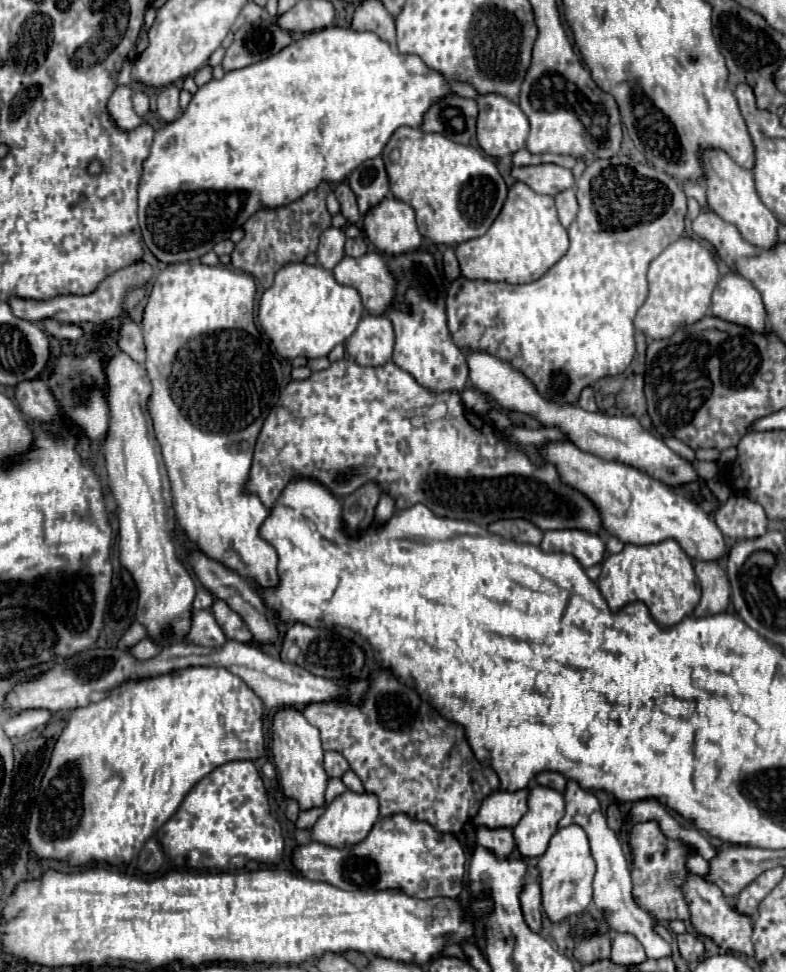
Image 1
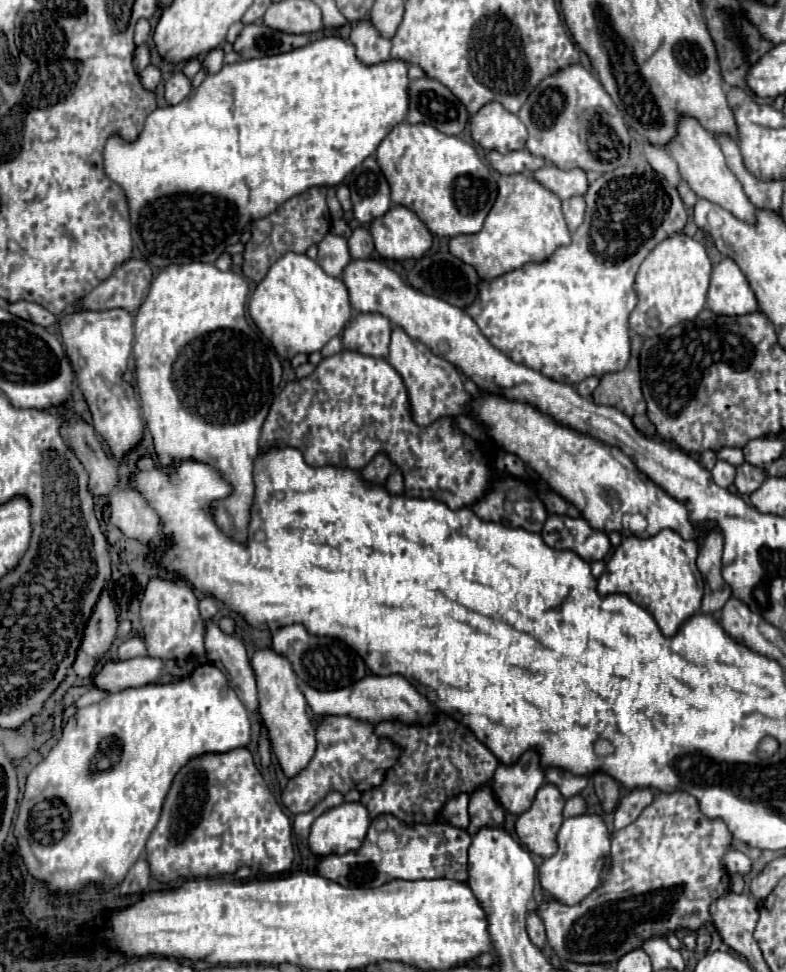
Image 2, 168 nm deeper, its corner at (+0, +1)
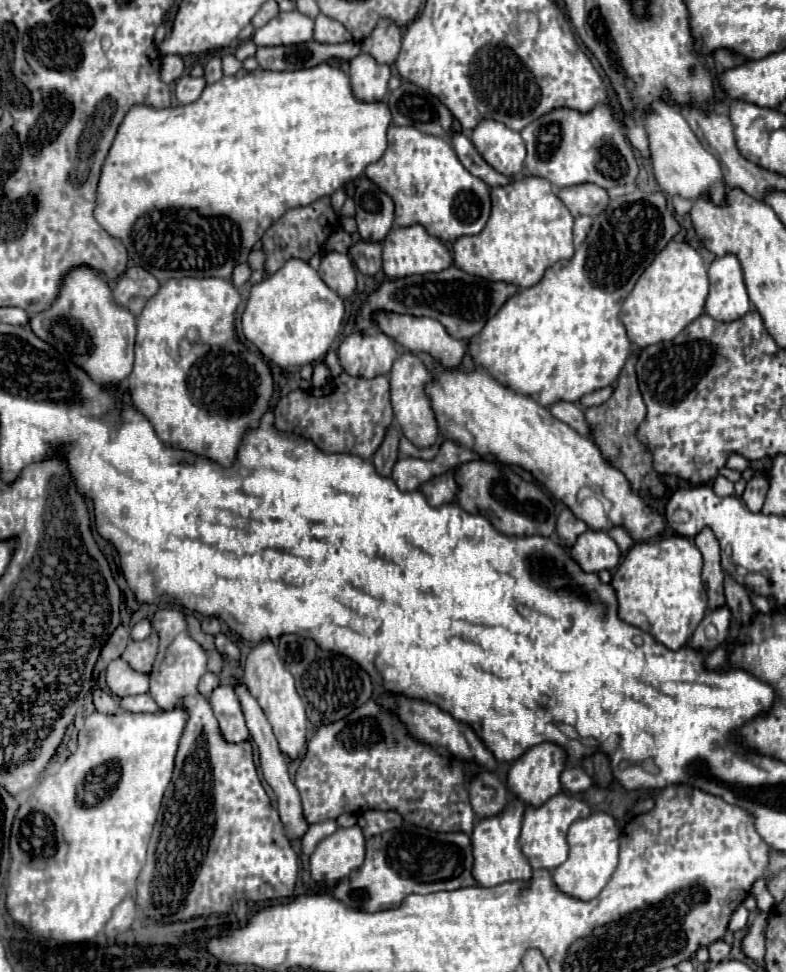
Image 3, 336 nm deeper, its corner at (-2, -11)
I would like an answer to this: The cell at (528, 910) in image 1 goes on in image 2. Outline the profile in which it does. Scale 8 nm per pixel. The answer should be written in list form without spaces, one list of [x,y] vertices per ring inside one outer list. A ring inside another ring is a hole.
[[[529,912],[527,916],[527,934],[529,934],[529,940],[537,948],[545,948],[545,926],[543,926],[543,920],[535,912]]]

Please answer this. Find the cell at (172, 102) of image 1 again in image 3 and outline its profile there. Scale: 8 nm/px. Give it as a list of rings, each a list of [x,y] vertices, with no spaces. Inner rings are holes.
[[[183,76],[175,84],[175,96],[179,104],[191,104],[195,102],[205,88],[203,78],[193,78],[193,76]]]

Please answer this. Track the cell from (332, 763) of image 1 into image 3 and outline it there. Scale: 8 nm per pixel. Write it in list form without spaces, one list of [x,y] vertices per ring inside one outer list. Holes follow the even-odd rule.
[[[375,700],[363,704],[349,718],[321,726],[315,732],[315,736],[309,740],[305,756],[301,758],[295,776],[295,788],[301,794],[303,816],[309,824],[337,818],[345,812],[363,814],[367,810],[399,810],[407,822],[435,832],[471,834],[475,826],[475,814],[469,804],[467,784],[463,786],[461,766],[451,766],[447,758],[443,758],[443,754],[439,754],[435,748],[411,738],[399,718],[375,704]]]

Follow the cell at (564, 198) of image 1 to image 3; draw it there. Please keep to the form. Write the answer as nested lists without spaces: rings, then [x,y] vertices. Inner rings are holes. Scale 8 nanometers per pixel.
[[[577,216],[575,224],[573,224],[573,240],[575,240],[575,248],[585,240],[589,228],[591,228],[593,218],[591,216]]]

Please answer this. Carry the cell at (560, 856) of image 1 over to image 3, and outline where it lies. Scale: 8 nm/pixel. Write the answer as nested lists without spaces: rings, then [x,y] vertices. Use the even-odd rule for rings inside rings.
[[[597,812],[597,814],[591,814],[589,818],[575,822],[569,828],[567,842],[569,842],[569,858],[559,868],[555,868],[553,882],[563,894],[571,898],[577,898],[583,902],[593,900],[603,890],[603,886],[609,882],[617,866],[619,828],[609,814]]]

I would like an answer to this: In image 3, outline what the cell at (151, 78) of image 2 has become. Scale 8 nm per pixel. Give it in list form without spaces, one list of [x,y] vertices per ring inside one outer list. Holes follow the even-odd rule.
[[[165,56],[163,64],[161,64],[161,80],[165,84],[171,84],[173,80],[177,80],[183,72],[183,58],[181,56]]]

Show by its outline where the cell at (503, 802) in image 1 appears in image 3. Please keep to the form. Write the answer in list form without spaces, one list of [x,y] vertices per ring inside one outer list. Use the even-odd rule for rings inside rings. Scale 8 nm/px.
[[[543,742],[539,746],[533,746],[531,750],[527,750],[511,768],[509,768],[509,774],[507,774],[507,788],[509,792],[519,798],[521,802],[525,802],[527,806],[533,806],[533,808],[539,808],[543,806],[551,796],[555,796],[559,790],[561,790],[561,784],[559,784],[559,774],[563,772],[565,768],[565,752],[555,746],[555,744],[549,744],[549,742]]]

